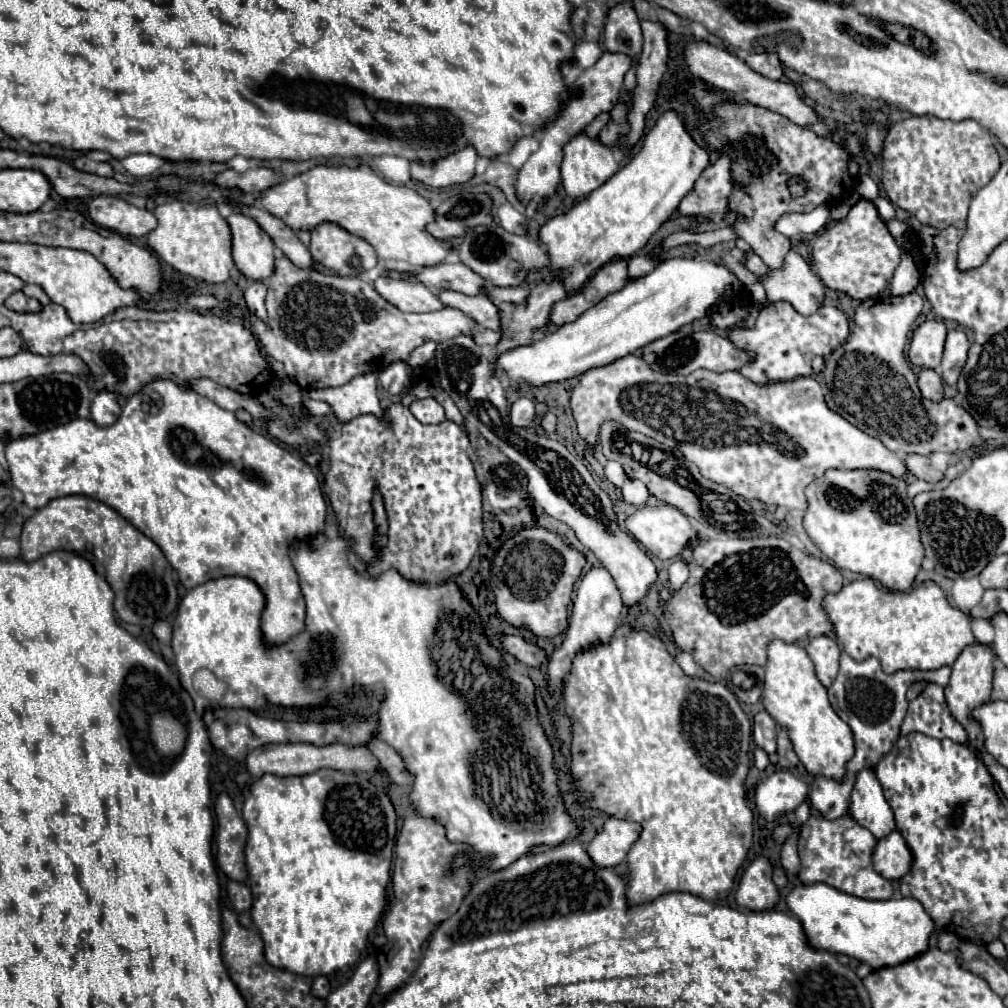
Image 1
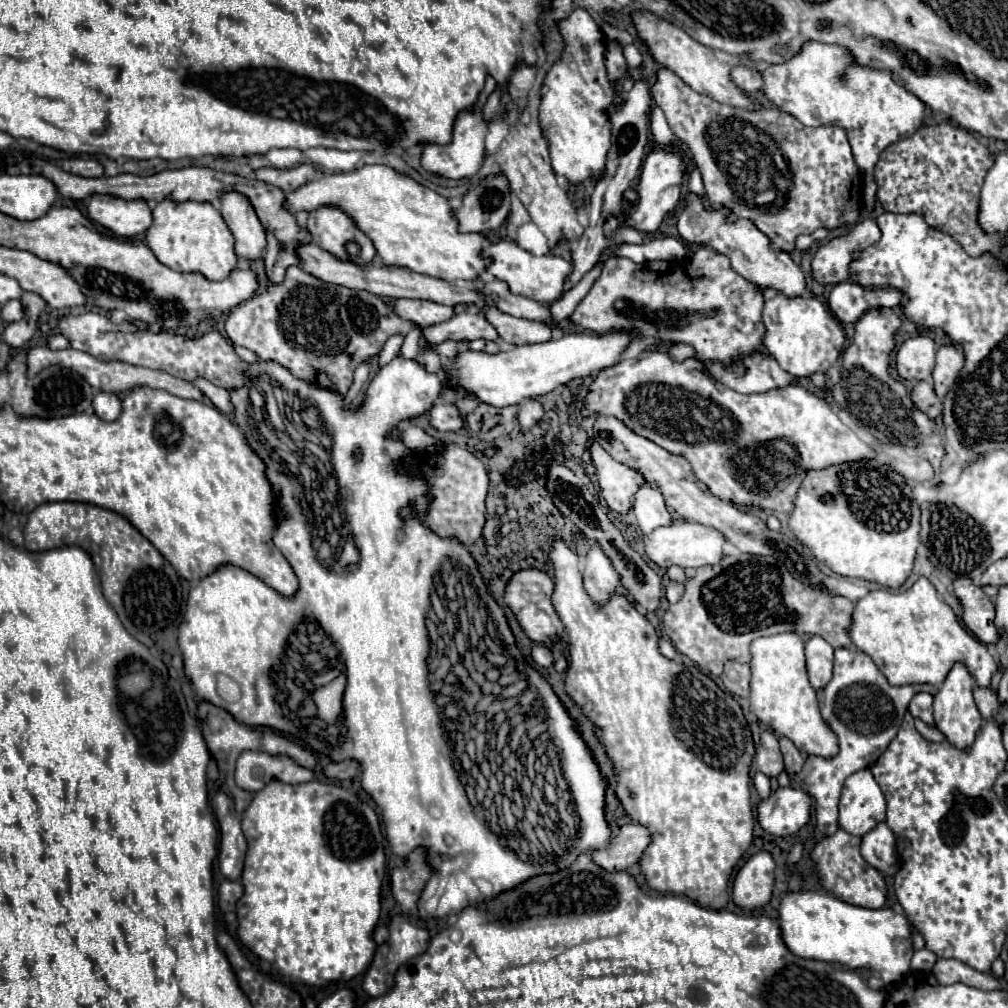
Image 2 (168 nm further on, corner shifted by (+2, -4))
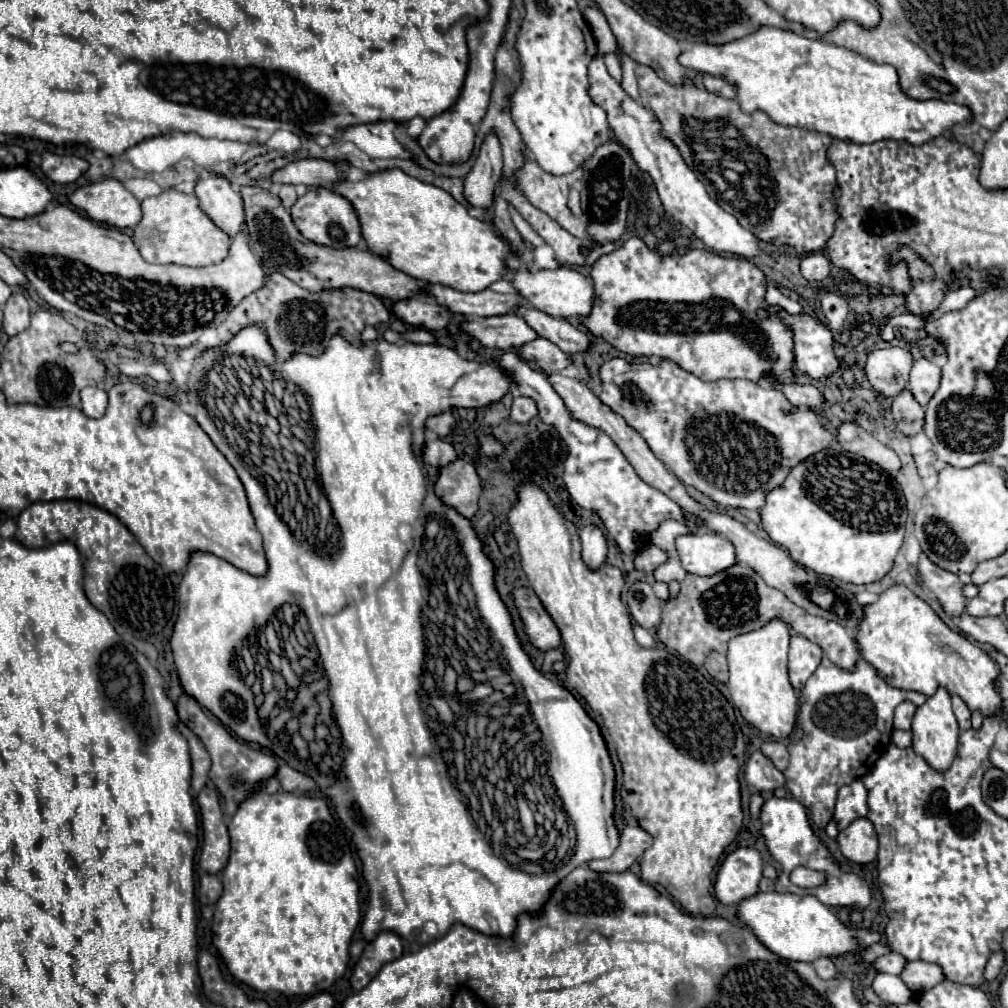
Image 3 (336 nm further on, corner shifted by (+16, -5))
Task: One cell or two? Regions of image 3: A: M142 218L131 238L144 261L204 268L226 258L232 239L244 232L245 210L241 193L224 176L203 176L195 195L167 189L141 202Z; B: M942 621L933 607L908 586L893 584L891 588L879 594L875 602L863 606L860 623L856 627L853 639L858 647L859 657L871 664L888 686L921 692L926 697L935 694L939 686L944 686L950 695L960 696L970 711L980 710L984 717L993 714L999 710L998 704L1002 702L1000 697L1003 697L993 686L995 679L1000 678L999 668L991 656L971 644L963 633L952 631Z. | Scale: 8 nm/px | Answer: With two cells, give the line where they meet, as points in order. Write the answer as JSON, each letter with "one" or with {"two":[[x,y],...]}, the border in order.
{"A":{"two":[[195,195],[199,207],[231,239]]},"B":"one"}

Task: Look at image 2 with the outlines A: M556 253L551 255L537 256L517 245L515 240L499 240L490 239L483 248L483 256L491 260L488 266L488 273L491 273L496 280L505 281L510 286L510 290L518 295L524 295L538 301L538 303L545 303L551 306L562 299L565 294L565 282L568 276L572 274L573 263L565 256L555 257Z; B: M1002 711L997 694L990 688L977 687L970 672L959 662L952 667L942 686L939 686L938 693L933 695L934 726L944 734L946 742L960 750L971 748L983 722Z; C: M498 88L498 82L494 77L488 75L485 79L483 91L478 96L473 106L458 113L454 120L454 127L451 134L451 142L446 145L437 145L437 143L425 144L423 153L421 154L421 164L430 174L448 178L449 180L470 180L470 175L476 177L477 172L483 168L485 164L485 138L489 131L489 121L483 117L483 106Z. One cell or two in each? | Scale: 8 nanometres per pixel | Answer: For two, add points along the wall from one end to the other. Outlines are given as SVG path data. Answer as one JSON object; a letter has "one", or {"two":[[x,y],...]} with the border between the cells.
{"A":"one","B":{"two":[[975,685],[972,690],[972,696],[983,721]]},"C":"one"}

